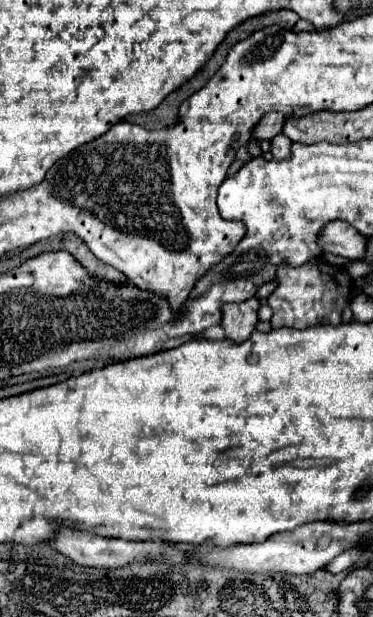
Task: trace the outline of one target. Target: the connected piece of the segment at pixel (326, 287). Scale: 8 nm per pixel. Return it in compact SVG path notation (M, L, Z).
M313 259L301 267L281 267L277 273L277 289L269 297L269 307L273 309L271 325L307 329L313 325L339 325L341 313L351 293L351 277L321 259Z

